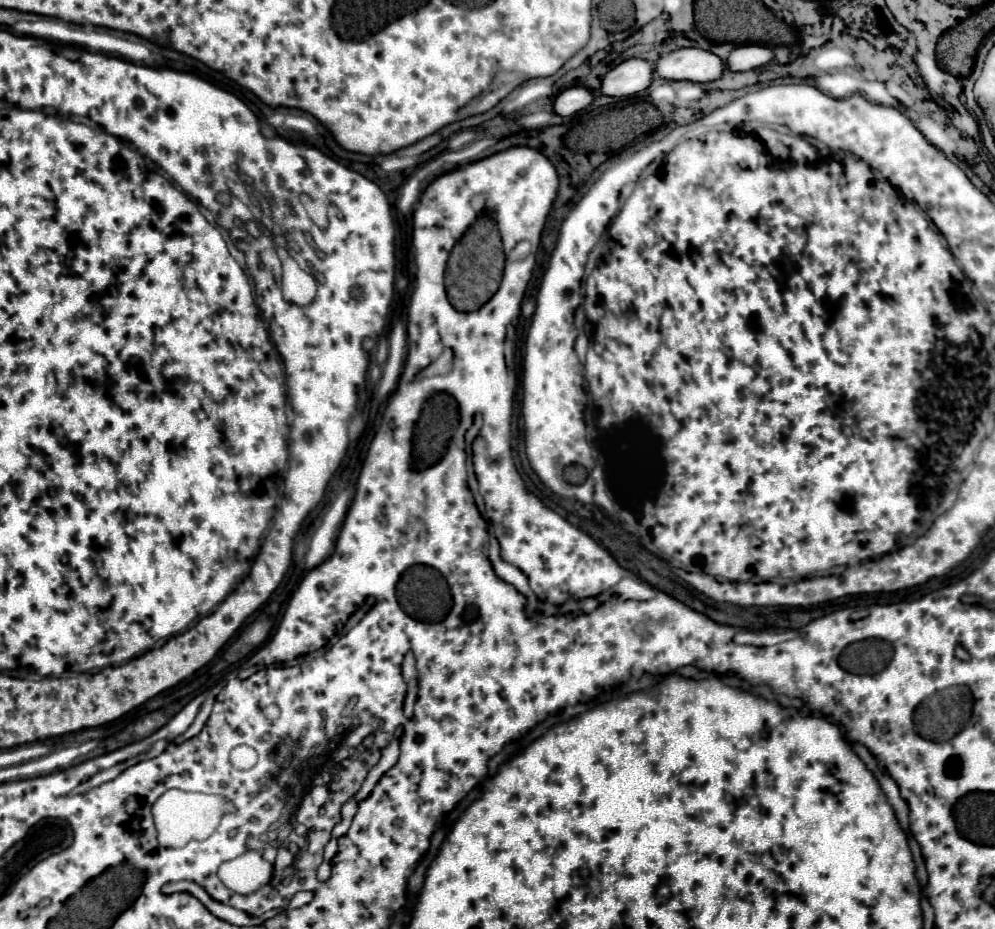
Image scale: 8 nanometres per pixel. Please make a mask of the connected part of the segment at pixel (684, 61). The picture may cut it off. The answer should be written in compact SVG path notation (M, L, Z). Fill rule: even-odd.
M681 48L669 52L653 64L659 78L667 80L689 80L689 82L713 82L719 80L725 72L725 62L701 48Z

